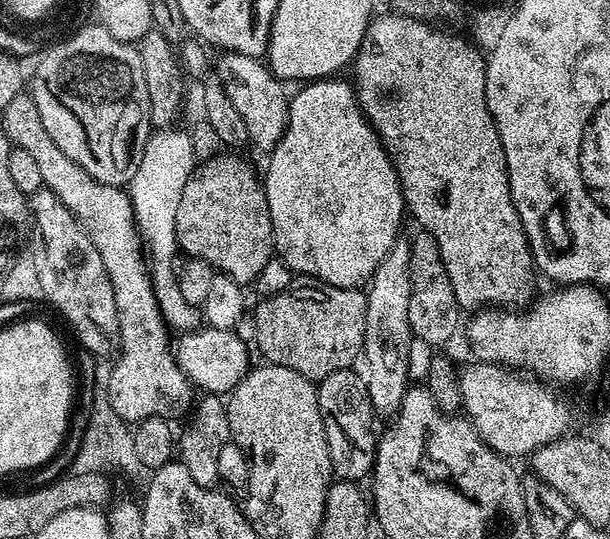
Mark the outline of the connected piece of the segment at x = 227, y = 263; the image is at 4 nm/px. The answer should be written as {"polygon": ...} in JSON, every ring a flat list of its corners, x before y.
{"polygon":[[222,155,198,164,179,195,179,207,175,209,176,248,190,258,201,258,219,273,226,273,241,286,256,282,259,271,275,255,271,211,267,207,267,195,262,178,241,158,241,155]]}

